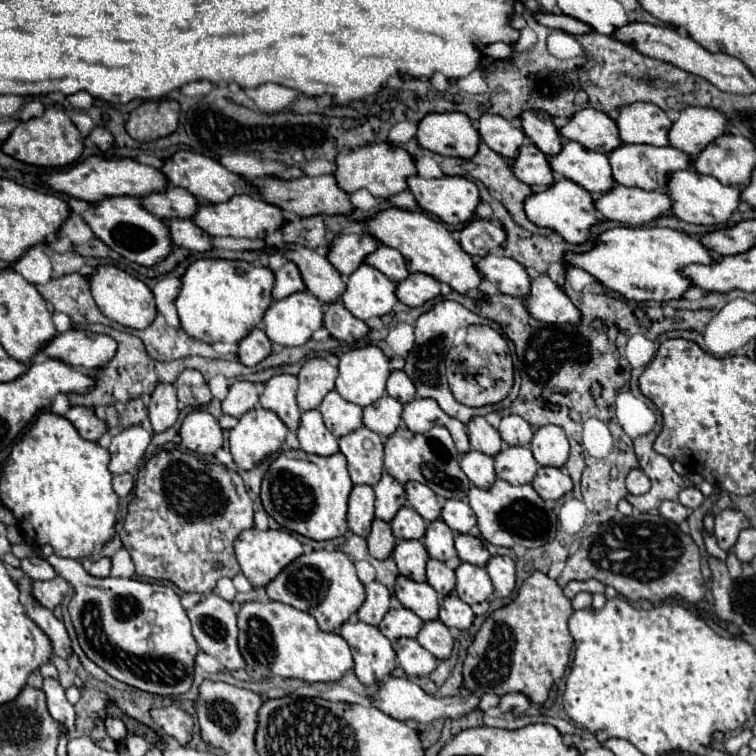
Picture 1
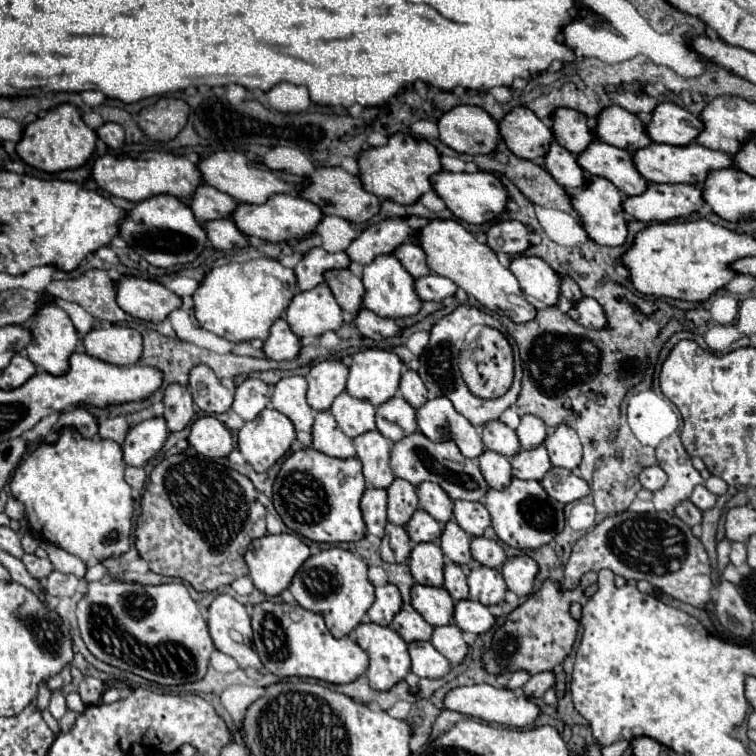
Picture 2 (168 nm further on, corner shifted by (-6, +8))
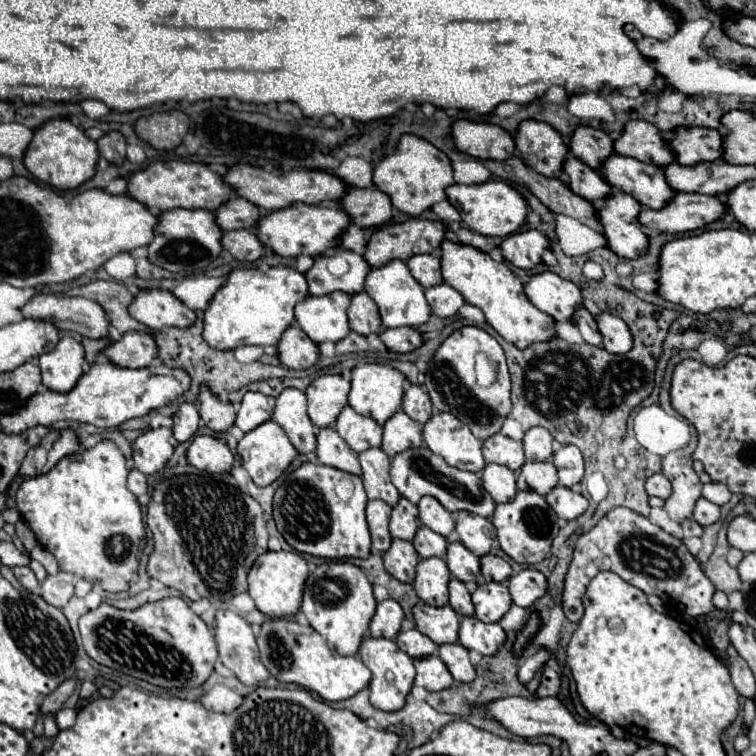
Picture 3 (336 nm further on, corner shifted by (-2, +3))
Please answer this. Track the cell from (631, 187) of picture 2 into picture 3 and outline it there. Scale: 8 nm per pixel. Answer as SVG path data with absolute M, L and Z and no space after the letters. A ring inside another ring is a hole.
M614 153L602 161L600 173L610 187L632 195L642 207L660 209L674 195L658 165L646 165L634 157Z

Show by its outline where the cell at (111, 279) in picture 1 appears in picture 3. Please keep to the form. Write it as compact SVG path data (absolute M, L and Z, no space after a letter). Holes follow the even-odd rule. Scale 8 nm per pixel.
M166 289L142 291L128 305L128 313L154 331L162 327L188 327L196 321L194 311Z

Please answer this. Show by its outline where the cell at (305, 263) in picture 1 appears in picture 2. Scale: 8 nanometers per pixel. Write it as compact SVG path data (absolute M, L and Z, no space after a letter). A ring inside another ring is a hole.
M332 270L326 272L326 284L332 288L336 302L342 310L346 310L352 316L360 312L362 292L366 292L360 278L356 278L350 270Z

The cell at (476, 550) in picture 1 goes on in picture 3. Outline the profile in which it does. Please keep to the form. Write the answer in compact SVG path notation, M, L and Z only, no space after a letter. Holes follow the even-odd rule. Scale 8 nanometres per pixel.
M482 555L480 557L482 575L486 581L506 581L512 575L512 567L498 555Z

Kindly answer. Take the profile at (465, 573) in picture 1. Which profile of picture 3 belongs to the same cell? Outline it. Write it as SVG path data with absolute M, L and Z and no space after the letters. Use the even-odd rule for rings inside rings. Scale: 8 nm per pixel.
M488 581L484 585L478 585L476 591L472 593L472 603L476 609L474 615L480 621L490 621L490 623L498 621L512 605L506 581L502 583Z

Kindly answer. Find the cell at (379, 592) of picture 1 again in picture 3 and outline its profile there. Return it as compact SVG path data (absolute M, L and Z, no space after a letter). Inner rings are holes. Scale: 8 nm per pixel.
M394 599L380 601L376 607L376 613L370 621L370 635L394 639L400 631L402 619L404 619L404 611L398 601L394 601Z

